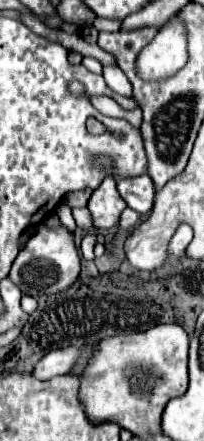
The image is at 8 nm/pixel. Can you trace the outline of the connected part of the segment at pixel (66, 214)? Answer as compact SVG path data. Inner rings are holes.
M65 201L57 207L57 217L59 217L59 221L61 221L65 227L69 227L69 231L75 231L75 219L73 219L71 209L69 209L69 205L67 205Z

